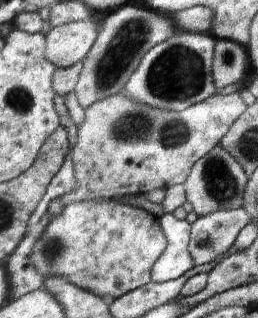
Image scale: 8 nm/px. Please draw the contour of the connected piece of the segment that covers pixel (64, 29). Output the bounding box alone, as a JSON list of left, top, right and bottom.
[46,20,99,68]

